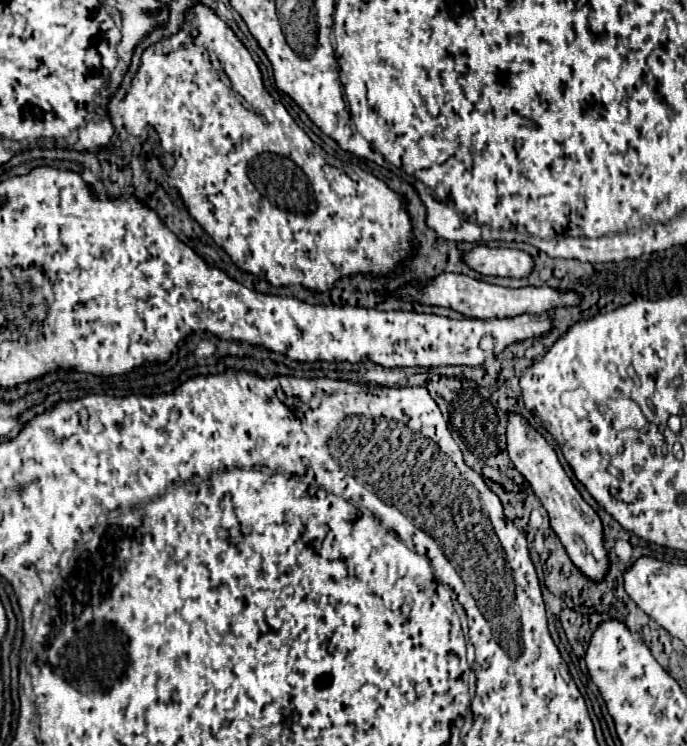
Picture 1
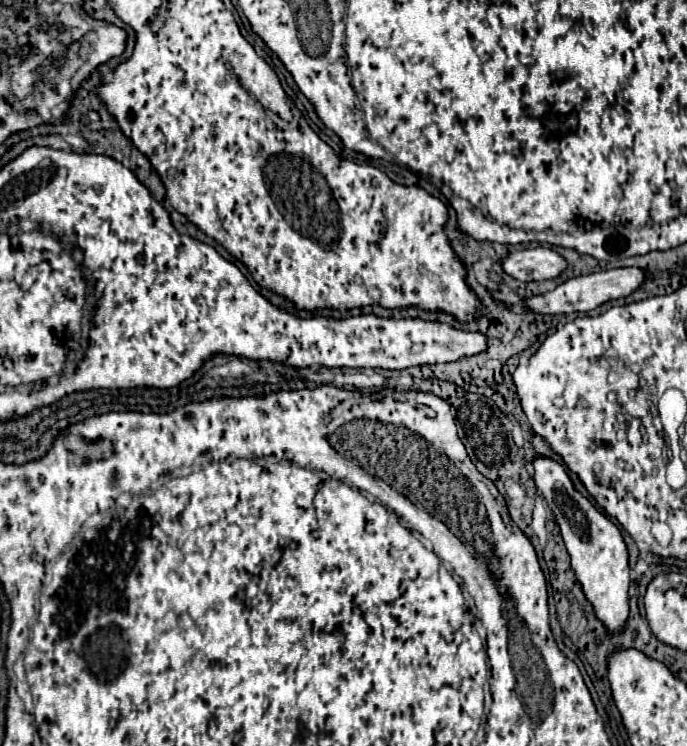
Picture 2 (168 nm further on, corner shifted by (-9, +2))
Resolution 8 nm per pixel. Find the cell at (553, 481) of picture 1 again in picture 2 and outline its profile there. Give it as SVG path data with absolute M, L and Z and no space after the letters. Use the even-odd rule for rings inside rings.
M537 456L533 468L535 468L535 486L545 496L549 508L555 514L567 552L571 556L571 570L575 572L575 578L581 584L585 598L591 602L595 616L603 622L607 634L617 634L625 630L629 618L631 568L629 568L627 546L623 542L619 528L573 488L573 482L567 476L563 464L551 458Z

